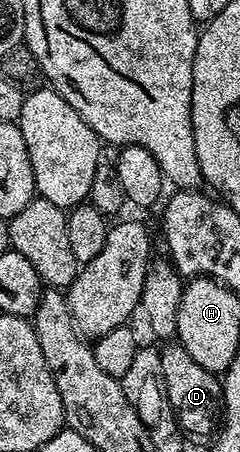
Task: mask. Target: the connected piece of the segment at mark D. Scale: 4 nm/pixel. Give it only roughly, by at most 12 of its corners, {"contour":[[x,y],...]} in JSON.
{"contour":[[176,341],[160,348],[167,397],[186,436],[223,419],[223,383]]}

